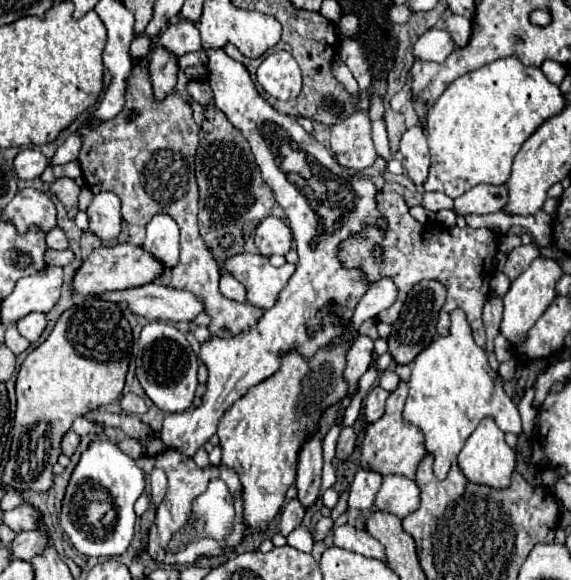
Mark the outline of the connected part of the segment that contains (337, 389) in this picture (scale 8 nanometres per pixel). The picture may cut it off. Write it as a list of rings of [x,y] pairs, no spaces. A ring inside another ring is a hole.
[[[334,304],[320,310],[320,320],[336,320],[344,332],[320,348],[310,360],[292,350],[282,356],[280,370],[260,384],[252,386],[218,424],[222,462],[234,468],[244,486],[244,520],[252,530],[266,530],[272,518],[280,512],[286,492],[296,484],[298,452],[304,442],[318,432],[318,422],[328,406],[340,404],[348,394],[344,380],[346,368],[346,338],[350,336],[352,320],[342,320]],[[320,410],[320,414],[318,414]]]

